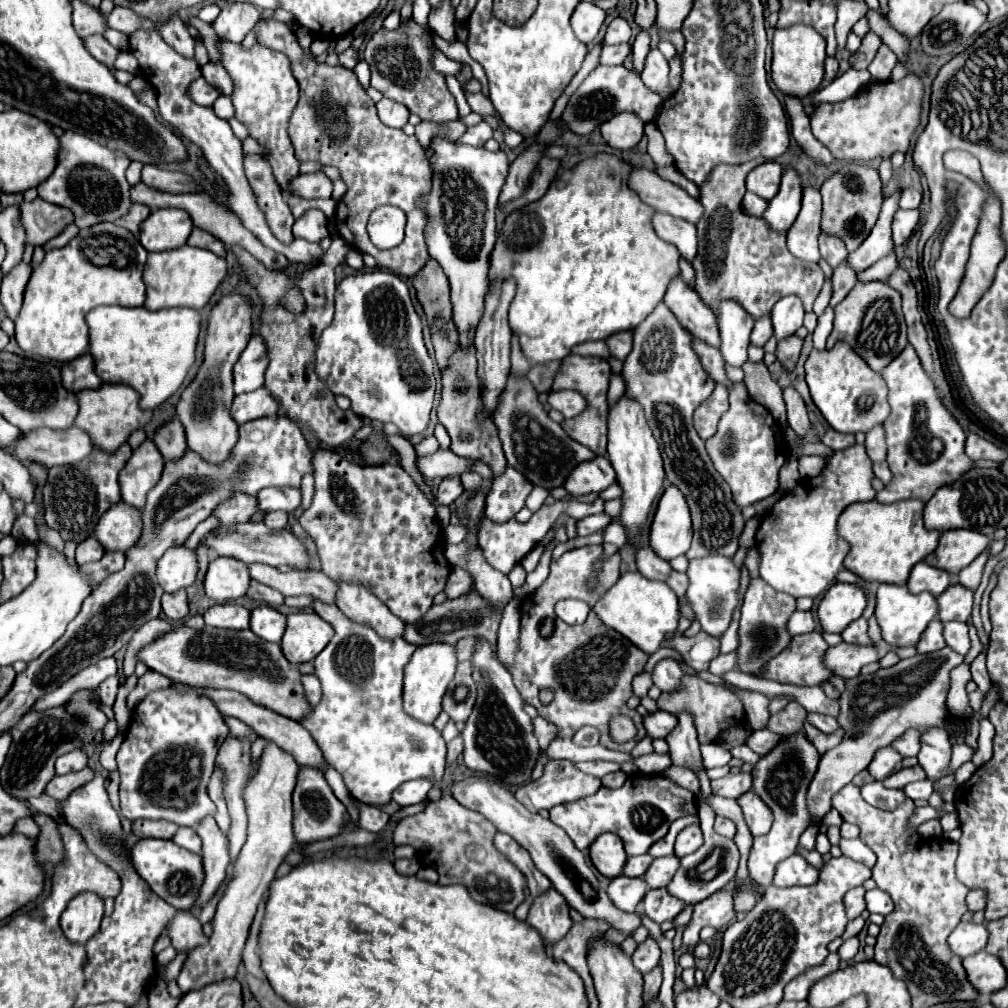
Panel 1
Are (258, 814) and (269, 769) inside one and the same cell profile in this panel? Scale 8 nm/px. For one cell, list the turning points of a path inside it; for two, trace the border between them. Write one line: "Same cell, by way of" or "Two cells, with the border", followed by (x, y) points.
Same cell, by way of (261, 791)

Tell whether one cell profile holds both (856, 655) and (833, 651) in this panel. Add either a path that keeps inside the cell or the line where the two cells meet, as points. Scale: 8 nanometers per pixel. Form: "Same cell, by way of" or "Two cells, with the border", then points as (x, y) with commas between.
Same cell, by way of (856, 653)

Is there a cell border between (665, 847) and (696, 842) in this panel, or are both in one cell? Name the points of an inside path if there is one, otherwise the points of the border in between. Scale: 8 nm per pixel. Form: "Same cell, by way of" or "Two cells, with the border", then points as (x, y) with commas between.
Two cells, with the border (675, 855), (674, 846), (678, 834), (688, 826), (699, 824)

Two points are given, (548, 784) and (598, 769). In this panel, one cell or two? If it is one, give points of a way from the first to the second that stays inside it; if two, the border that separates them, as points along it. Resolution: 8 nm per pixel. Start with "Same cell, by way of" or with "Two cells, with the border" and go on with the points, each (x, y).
Two cells, with the border (575, 763), (575, 767), (577, 769), (580, 769), (580, 772), (601, 779)

